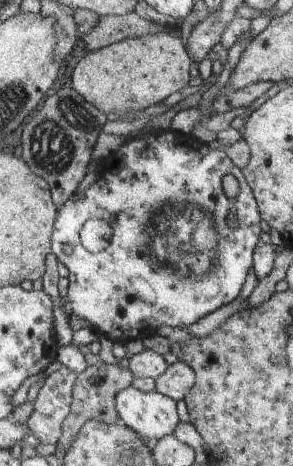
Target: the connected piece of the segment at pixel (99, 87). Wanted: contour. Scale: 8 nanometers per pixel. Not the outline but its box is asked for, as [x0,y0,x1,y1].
[71,29,192,114]

